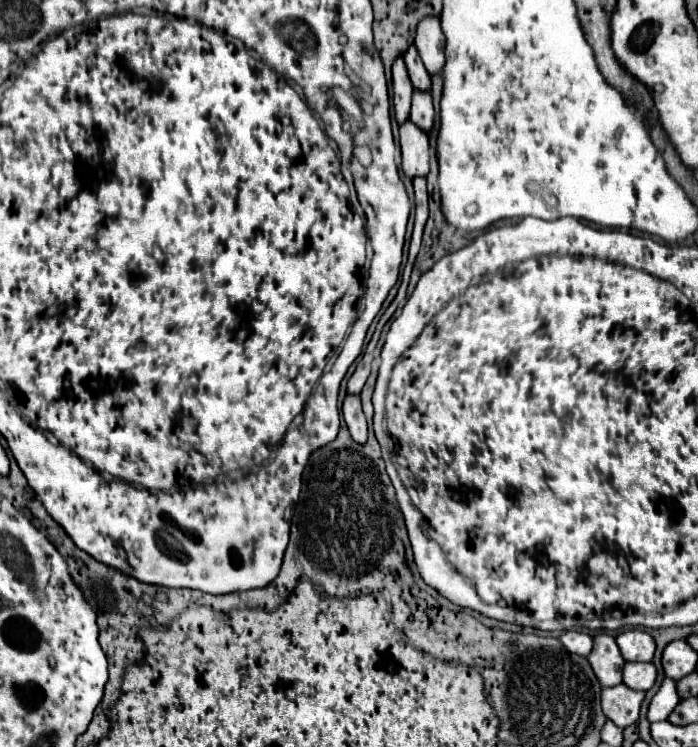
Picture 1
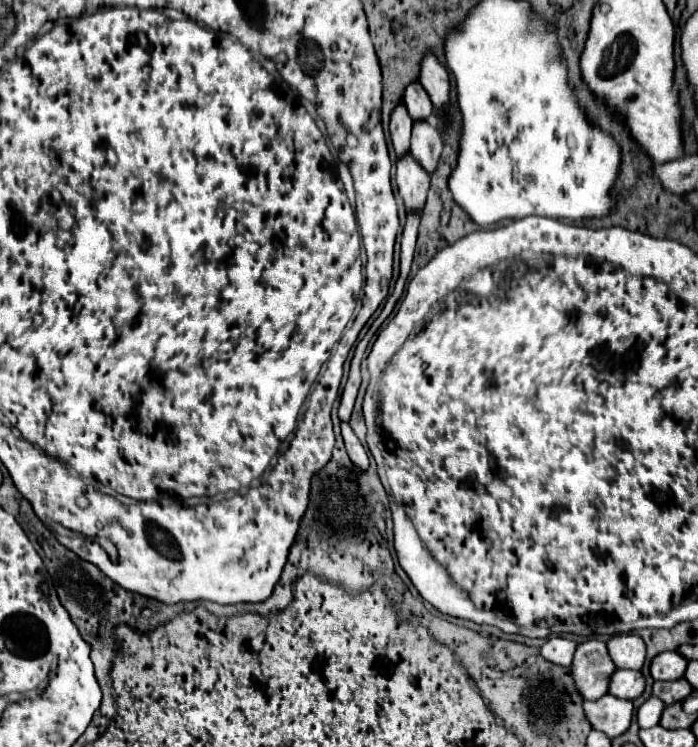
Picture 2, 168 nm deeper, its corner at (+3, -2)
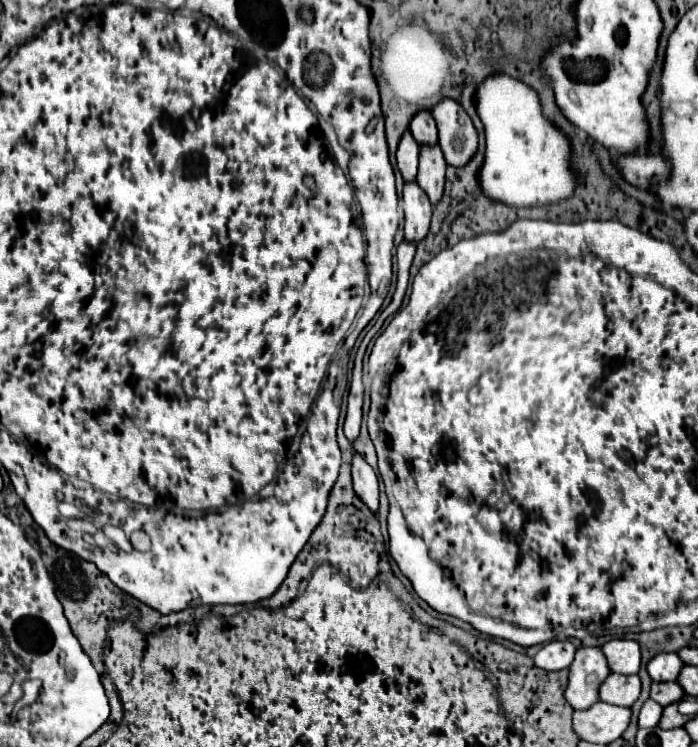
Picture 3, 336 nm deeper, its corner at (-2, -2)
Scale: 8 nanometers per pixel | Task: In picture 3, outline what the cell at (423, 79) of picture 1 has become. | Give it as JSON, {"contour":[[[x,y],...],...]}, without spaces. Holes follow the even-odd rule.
{"contour":[[[420,110],[414,114],[414,118],[410,122],[410,132],[418,144],[436,144],[438,142],[436,122],[428,110]]]}

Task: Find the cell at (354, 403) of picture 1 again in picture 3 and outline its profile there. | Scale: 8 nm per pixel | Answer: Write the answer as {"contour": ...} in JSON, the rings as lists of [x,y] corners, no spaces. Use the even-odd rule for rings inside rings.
{"contour":[[[354,452],[354,458],[352,458],[352,482],[354,482],[356,494],[360,494],[360,500],[366,506],[370,506],[372,512],[376,512],[378,510],[378,478],[372,466],[358,452]]]}

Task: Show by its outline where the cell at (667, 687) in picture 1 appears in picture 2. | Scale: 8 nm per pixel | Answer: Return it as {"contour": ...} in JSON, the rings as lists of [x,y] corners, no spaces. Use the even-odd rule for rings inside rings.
{"contour":[[[651,696],[639,710],[637,710],[637,722],[639,722],[639,728],[651,728],[651,726],[657,726],[659,720],[661,720],[661,712],[663,712],[665,704]]]}

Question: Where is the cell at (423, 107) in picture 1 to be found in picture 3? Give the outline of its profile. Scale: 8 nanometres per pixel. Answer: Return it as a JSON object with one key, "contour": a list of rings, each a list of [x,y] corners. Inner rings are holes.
{"contour":[[[438,144],[420,146],[420,166],[418,166],[418,184],[422,190],[426,190],[432,204],[436,204],[444,190],[444,172],[446,172],[446,160]]]}

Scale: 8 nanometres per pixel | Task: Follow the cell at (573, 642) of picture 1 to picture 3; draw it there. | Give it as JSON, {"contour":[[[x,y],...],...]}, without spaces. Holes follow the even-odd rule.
{"contour":[[[552,640],[542,646],[542,650],[534,656],[534,664],[544,670],[564,670],[574,660],[576,646],[568,640]]]}

